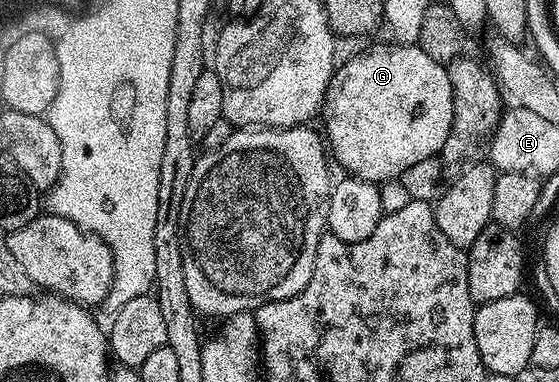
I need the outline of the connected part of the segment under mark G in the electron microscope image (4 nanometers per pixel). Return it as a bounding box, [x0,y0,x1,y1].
[320,44,454,184]

